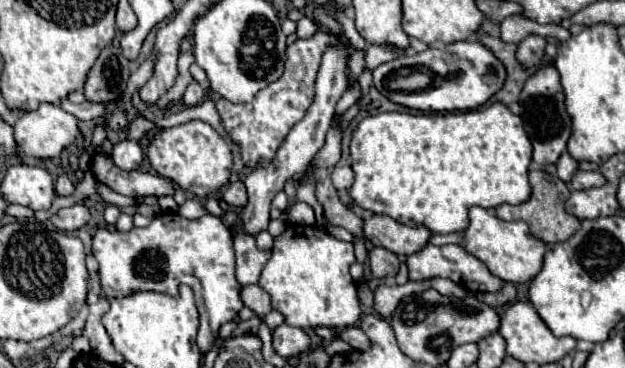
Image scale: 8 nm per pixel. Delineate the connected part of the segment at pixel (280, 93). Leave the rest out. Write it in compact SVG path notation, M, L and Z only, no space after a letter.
M326 31L314 33L310 39L298 39L286 49L286 63L284 63L284 75L270 83L266 89L262 89L254 101L250 103L230 103L228 99L216 99L218 113L222 117L222 125L226 127L232 141L238 143L240 155L244 165L256 167L276 155L276 149L296 125L306 109L310 107L314 99L314 79L316 71L320 67L320 57L328 45L334 43L334 37L330 37Z

